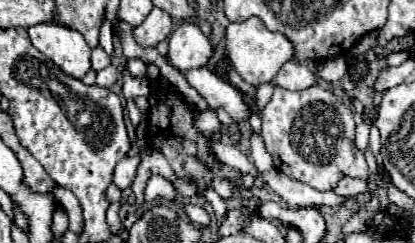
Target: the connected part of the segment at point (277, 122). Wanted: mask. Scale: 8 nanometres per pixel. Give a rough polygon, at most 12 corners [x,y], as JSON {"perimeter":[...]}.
{"perimeter":[[276,88],[260,118],[274,168],[322,192],[370,176],[352,110]]}

